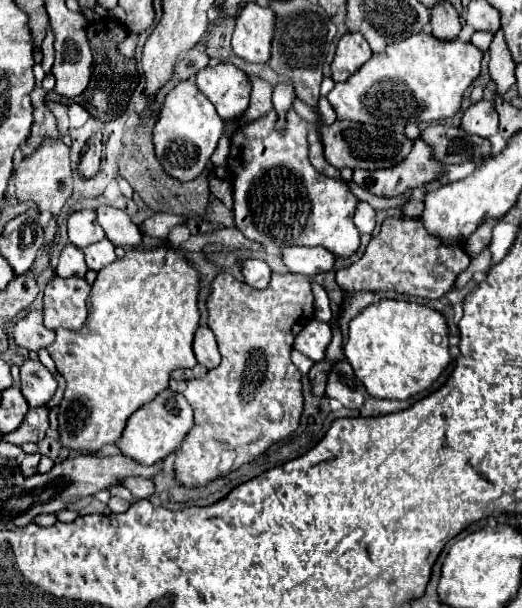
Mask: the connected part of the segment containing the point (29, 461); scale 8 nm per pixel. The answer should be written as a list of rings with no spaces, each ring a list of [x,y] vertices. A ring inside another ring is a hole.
[[[30,453],[24,457],[20,469],[22,469],[22,475],[24,477],[30,477],[36,473],[36,467],[38,467],[38,461],[40,461],[40,453]]]

